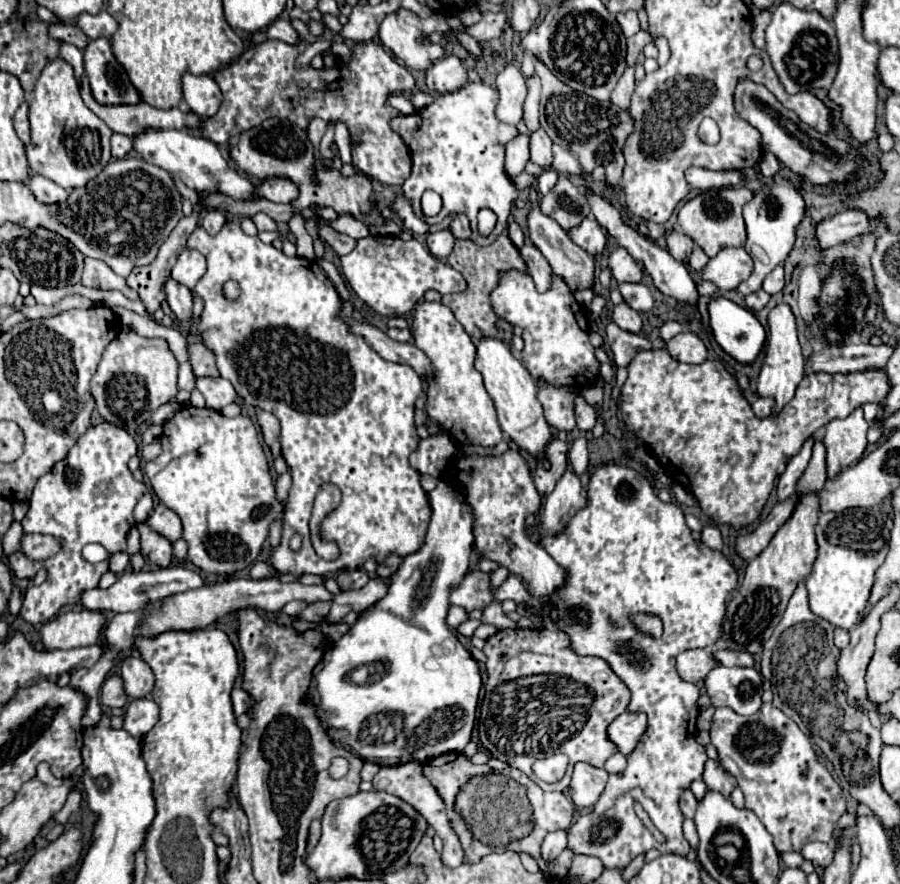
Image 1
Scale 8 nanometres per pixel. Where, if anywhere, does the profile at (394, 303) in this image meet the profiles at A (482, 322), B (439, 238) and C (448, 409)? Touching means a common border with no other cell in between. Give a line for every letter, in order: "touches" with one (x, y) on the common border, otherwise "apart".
A: touches (462, 276)
B: touches (431, 253)
C: touches (415, 304)

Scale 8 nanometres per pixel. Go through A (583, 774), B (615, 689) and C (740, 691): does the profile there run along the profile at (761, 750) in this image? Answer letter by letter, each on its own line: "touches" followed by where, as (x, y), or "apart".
A: apart
B: apart
C: touches (738, 712)

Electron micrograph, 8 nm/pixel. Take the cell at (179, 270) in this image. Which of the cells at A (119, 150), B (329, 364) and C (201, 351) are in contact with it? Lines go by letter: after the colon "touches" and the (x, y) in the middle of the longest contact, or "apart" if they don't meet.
A: apart
B: touches (205, 270)
C: apart

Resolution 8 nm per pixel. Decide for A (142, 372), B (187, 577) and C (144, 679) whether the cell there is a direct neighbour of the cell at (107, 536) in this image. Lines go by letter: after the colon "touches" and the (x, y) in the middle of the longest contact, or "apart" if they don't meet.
A: touches (119, 426)
B: touches (82, 591)
C: apart

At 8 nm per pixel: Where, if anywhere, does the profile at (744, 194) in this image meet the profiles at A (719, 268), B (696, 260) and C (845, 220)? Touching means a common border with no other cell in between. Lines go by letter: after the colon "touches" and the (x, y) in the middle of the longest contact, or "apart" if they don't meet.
A: touches (725, 248)
B: touches (703, 250)
C: apart

